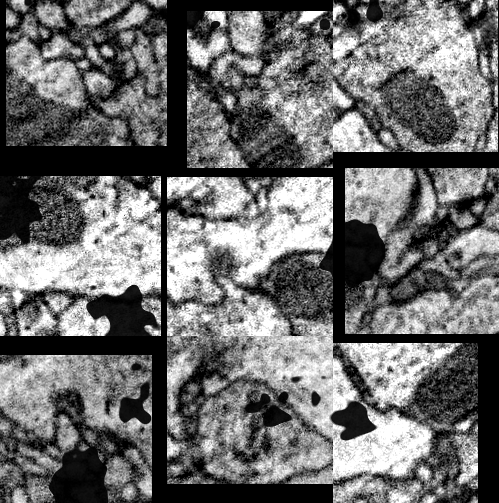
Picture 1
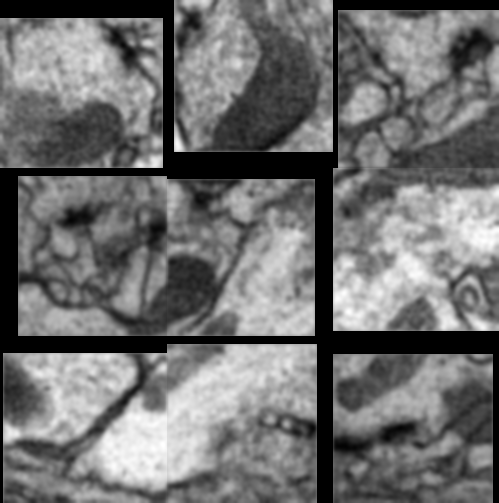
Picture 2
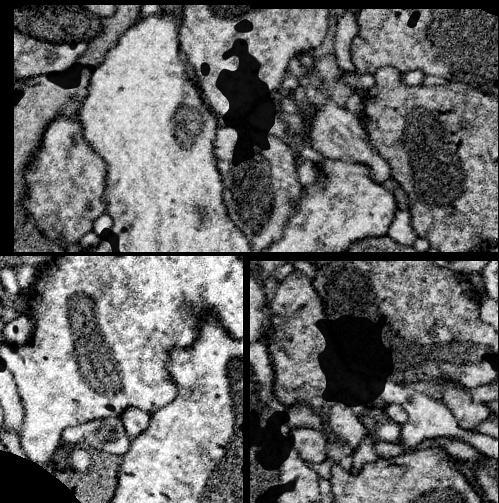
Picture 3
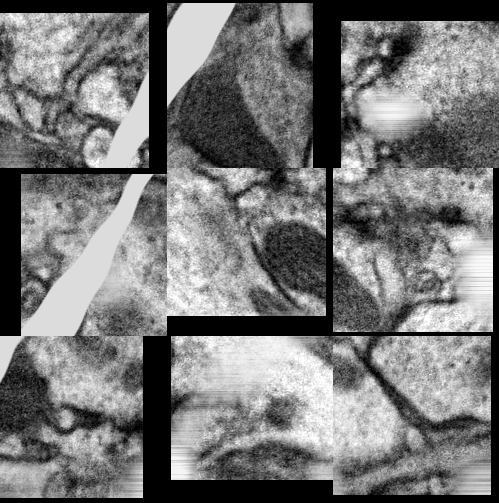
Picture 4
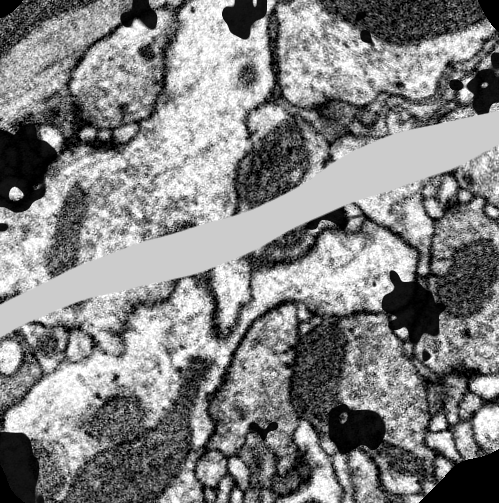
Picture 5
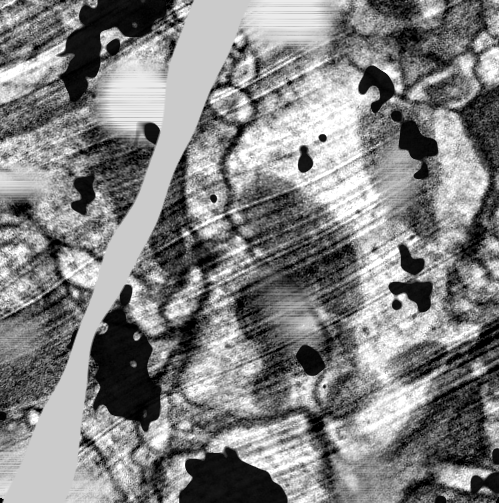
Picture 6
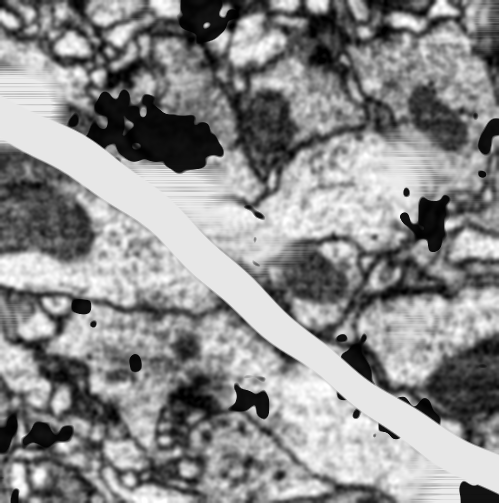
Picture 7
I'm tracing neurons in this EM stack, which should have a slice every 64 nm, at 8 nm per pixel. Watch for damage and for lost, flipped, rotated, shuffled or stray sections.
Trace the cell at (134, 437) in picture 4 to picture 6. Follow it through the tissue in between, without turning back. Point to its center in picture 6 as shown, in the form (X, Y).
(498, 269)

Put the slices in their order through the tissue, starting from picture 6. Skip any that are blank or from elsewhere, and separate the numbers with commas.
6, 4, 2, 3, 5, 1, 7

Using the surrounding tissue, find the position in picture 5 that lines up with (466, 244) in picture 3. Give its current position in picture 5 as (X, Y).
(447, 359)

